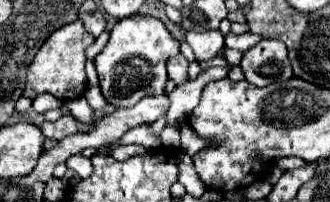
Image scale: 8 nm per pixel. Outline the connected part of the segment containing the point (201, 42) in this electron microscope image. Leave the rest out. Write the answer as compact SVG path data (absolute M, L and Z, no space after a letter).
M187 31L187 37L185 39L191 45L191 49L195 51L197 61L213 59L217 55L217 51L225 45L223 43L223 35L219 31L205 31L205 33Z

